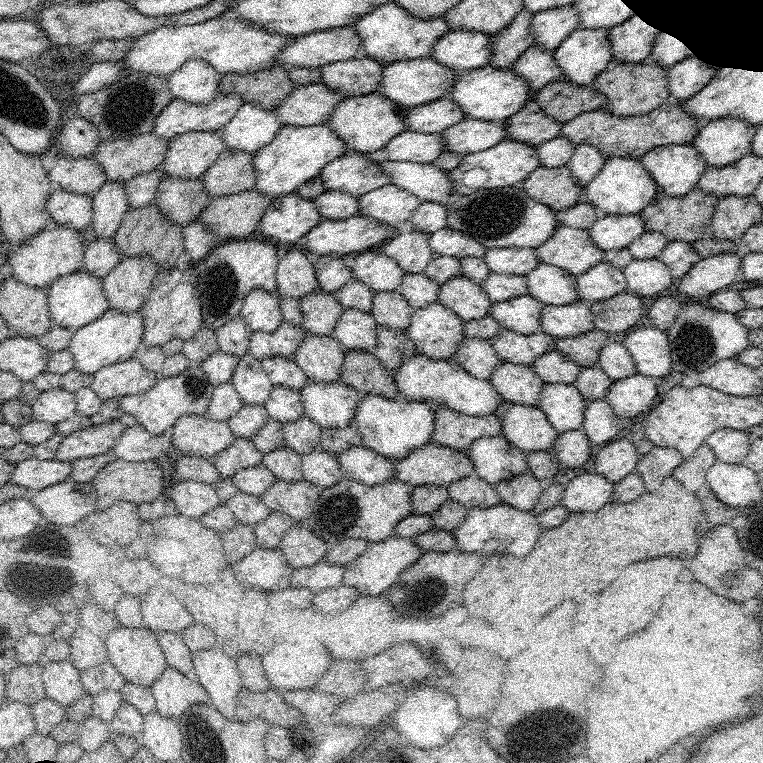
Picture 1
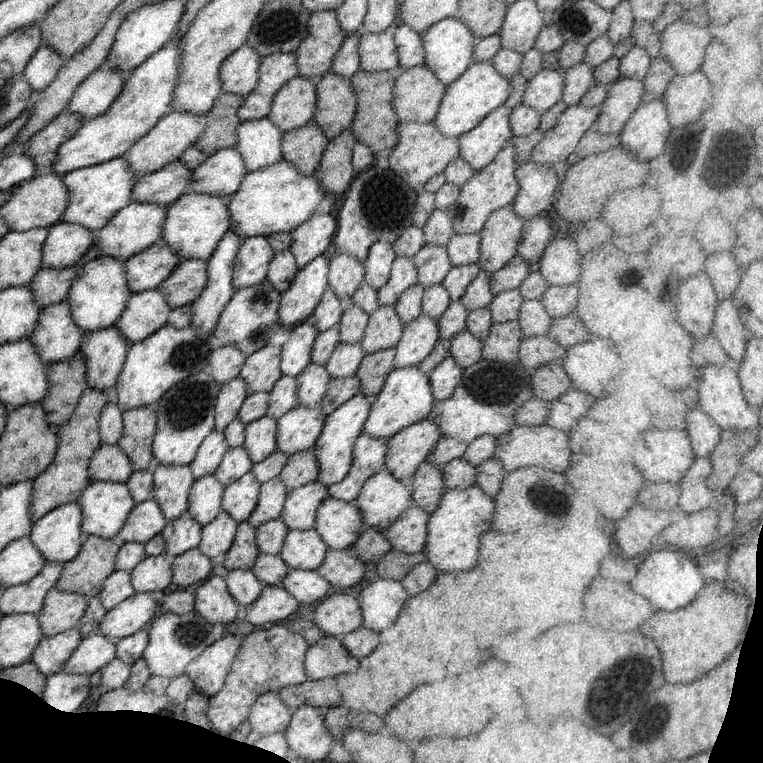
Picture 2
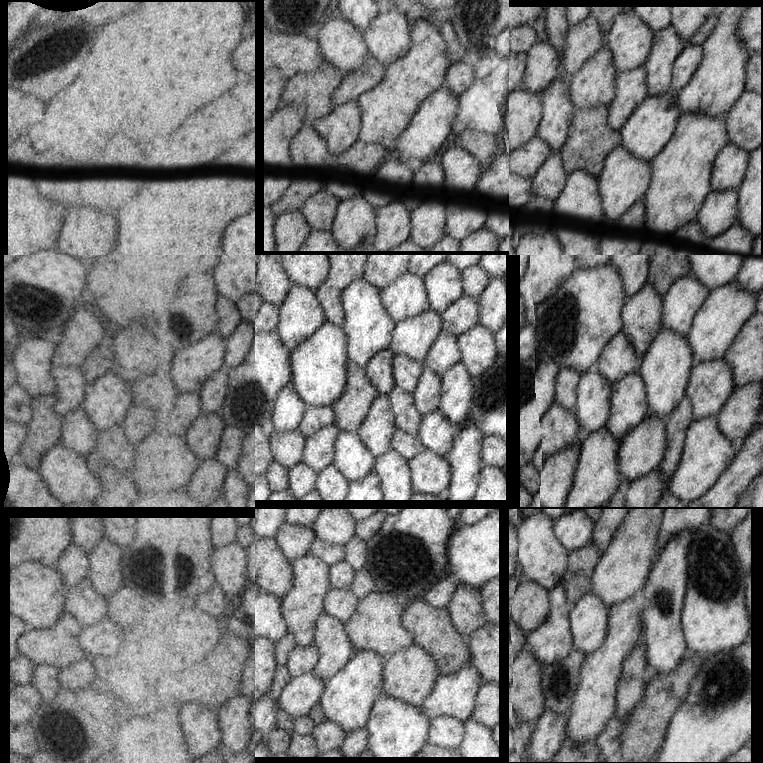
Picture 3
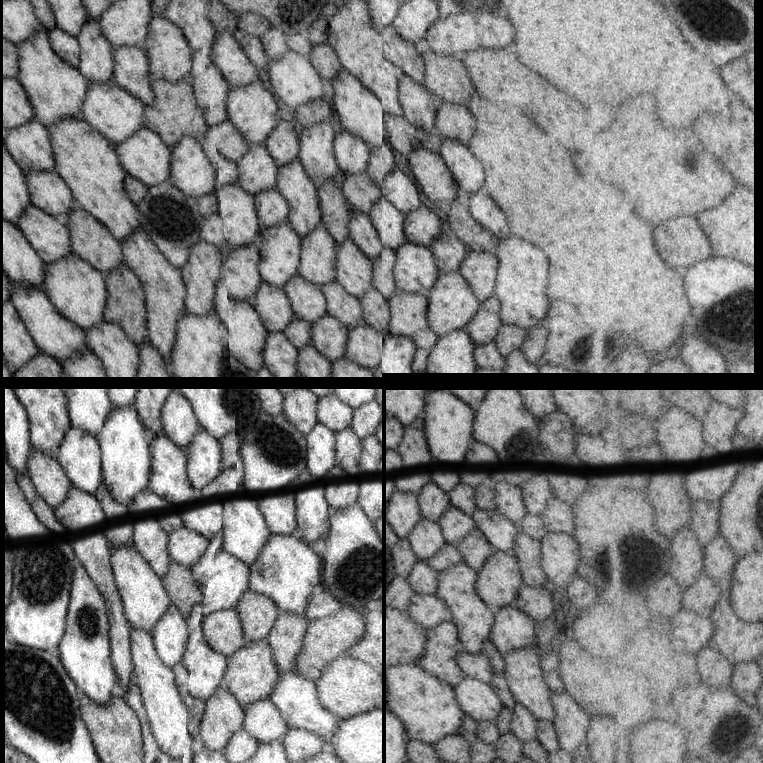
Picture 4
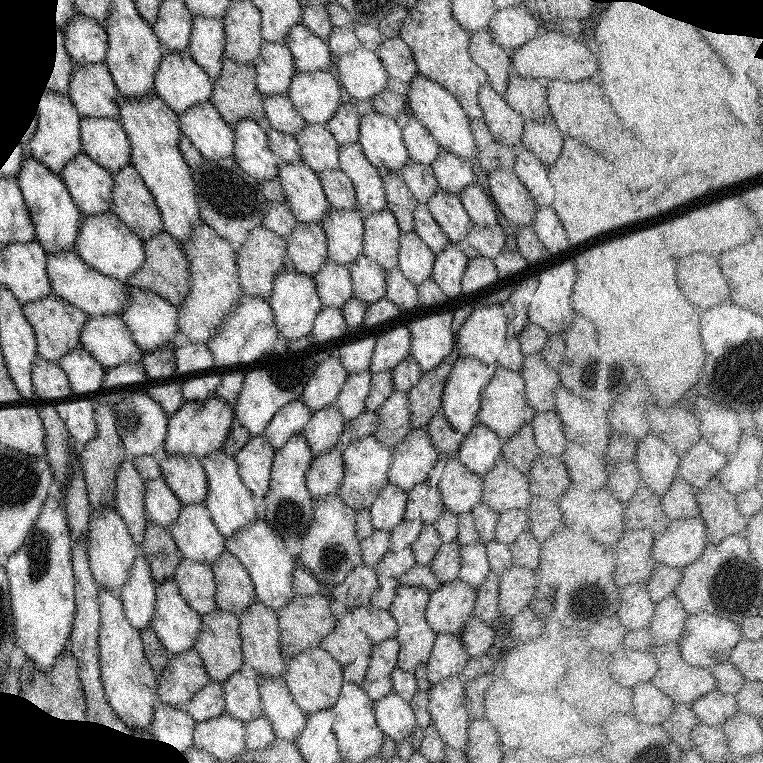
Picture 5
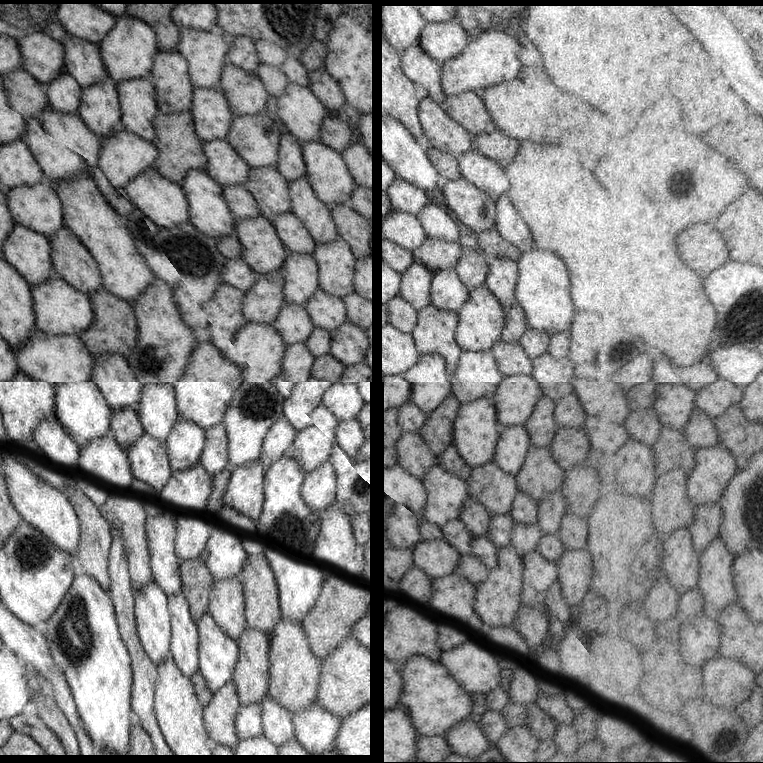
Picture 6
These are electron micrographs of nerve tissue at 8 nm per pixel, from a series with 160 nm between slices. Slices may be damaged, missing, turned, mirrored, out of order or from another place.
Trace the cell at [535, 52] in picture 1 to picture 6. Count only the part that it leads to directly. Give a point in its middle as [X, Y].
[110, 381]

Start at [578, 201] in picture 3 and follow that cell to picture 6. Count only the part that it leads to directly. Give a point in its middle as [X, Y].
[208, 214]

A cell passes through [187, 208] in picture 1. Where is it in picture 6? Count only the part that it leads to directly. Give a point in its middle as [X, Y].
[249, 680]

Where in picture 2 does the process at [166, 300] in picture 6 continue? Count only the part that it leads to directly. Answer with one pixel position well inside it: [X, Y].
[65, 478]

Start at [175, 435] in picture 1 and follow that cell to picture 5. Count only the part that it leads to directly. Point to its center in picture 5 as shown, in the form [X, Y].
[447, 608]

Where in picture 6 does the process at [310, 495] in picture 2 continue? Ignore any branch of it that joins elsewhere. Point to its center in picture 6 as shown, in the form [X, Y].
[414, 286]

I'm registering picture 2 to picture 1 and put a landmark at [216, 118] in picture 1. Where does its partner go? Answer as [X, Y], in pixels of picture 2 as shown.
[243, 111]

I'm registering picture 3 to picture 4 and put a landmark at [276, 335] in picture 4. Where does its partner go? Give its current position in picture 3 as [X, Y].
[489, 288]

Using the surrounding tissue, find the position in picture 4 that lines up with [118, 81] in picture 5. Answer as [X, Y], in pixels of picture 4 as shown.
[58, 138]

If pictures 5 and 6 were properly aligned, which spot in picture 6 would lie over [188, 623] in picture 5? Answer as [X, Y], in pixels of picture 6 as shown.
[213, 643]

